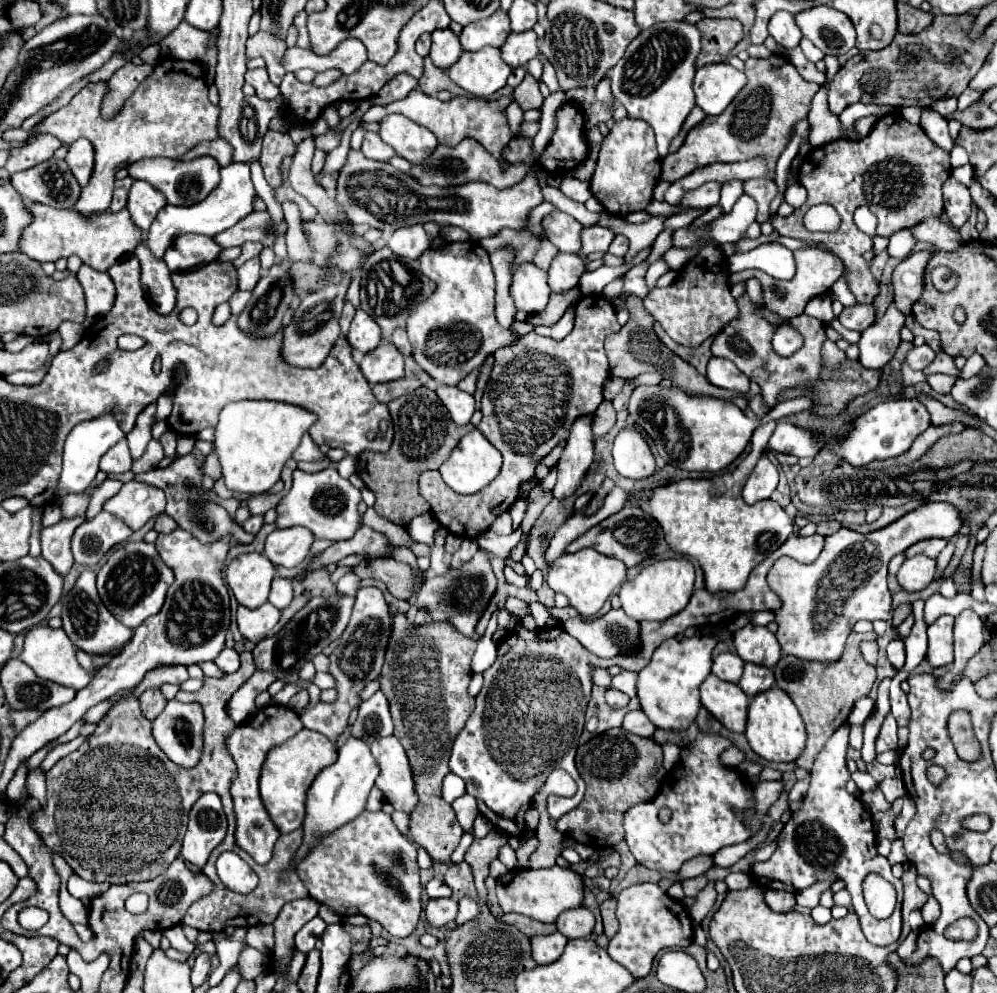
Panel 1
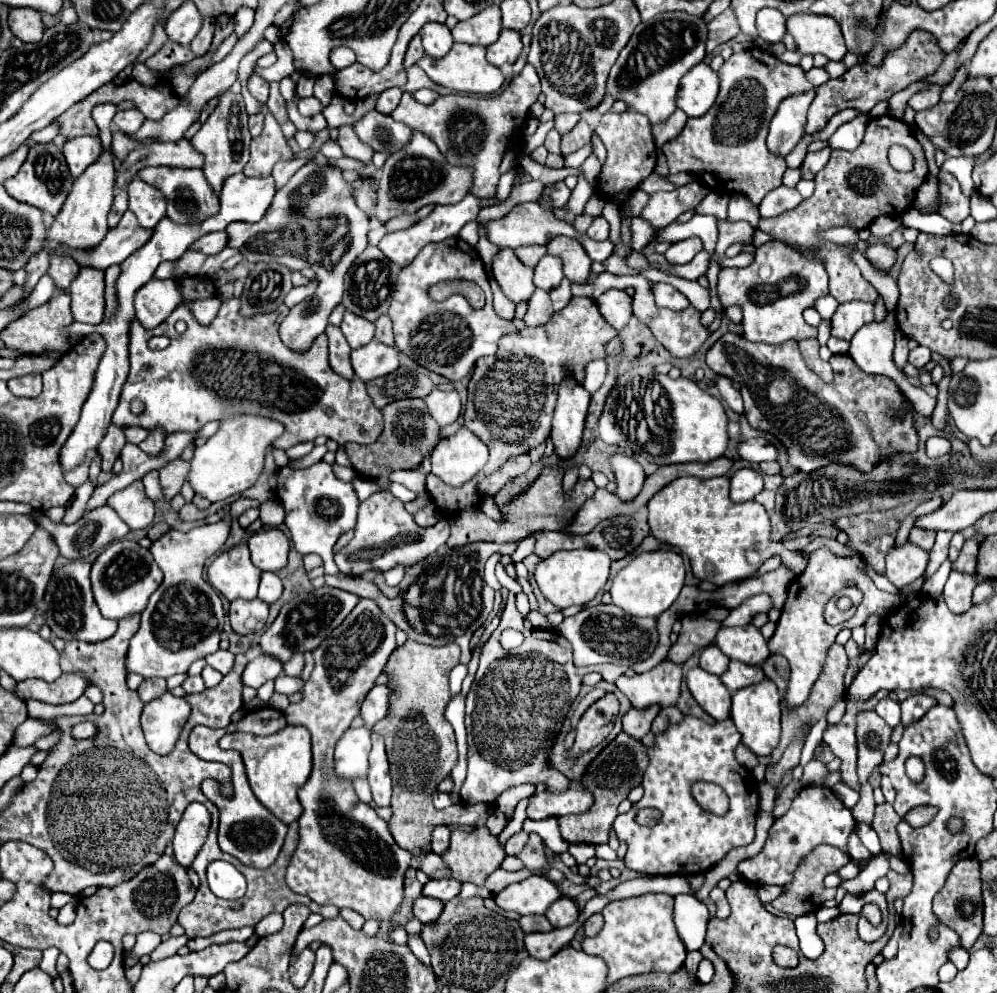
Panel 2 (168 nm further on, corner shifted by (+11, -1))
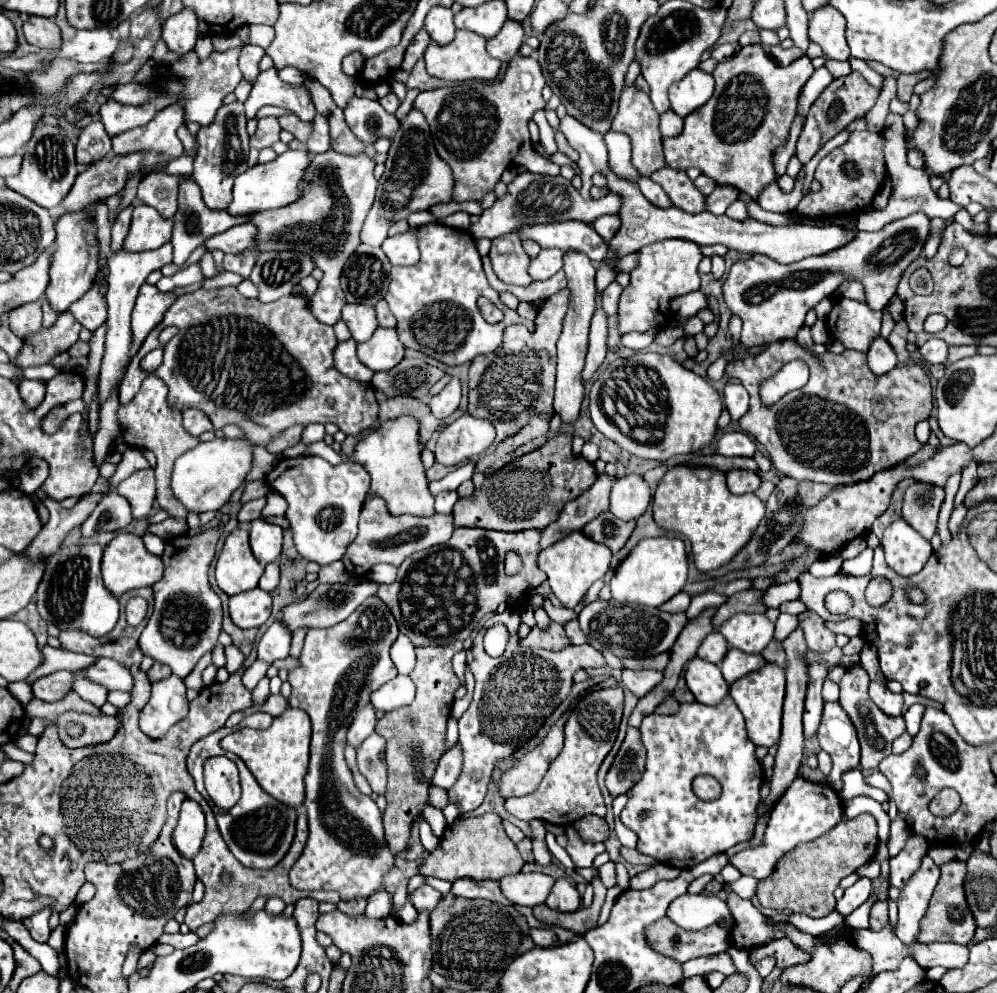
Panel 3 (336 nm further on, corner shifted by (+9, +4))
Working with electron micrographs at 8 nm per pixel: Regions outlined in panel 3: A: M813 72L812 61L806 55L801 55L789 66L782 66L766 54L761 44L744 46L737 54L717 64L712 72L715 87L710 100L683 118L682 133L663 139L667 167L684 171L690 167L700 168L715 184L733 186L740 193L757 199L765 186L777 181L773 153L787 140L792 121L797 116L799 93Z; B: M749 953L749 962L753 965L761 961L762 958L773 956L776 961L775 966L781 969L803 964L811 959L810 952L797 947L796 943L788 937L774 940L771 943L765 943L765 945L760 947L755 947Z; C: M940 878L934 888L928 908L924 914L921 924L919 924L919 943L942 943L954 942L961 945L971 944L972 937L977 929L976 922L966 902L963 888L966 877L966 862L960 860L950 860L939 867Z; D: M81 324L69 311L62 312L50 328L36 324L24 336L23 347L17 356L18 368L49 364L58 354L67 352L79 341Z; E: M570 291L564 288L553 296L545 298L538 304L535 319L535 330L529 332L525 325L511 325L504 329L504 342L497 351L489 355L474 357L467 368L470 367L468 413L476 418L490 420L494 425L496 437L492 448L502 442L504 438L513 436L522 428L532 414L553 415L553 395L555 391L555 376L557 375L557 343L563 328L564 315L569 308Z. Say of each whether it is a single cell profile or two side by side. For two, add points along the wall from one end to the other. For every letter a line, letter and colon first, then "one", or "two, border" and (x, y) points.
A: one
B: one
C: one
D: one
E: one

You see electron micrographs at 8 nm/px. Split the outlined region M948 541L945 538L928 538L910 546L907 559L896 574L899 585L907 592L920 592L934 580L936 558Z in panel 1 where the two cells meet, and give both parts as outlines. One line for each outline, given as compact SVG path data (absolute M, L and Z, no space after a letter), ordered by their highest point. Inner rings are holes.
M928 538L910 546L909 549L906 550L905 554L907 558L924 554L925 556L936 559L947 543L948 541L945 538Z
M919 554L907 558L896 574L899 585L907 592L920 592L934 580L936 559Z

